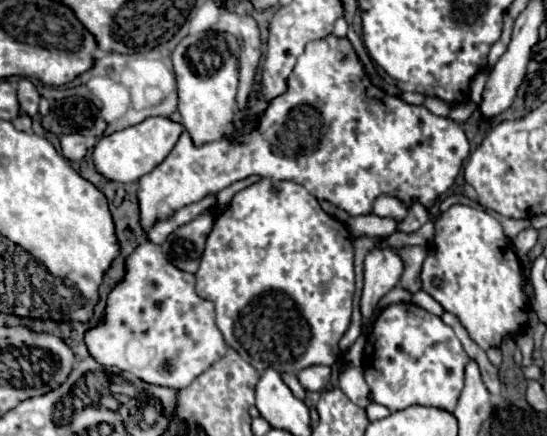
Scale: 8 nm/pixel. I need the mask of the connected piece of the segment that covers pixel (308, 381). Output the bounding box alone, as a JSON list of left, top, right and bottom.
[298,365,330,391]

